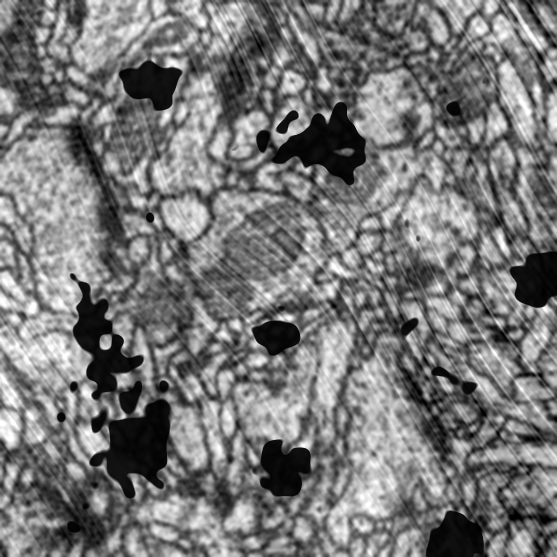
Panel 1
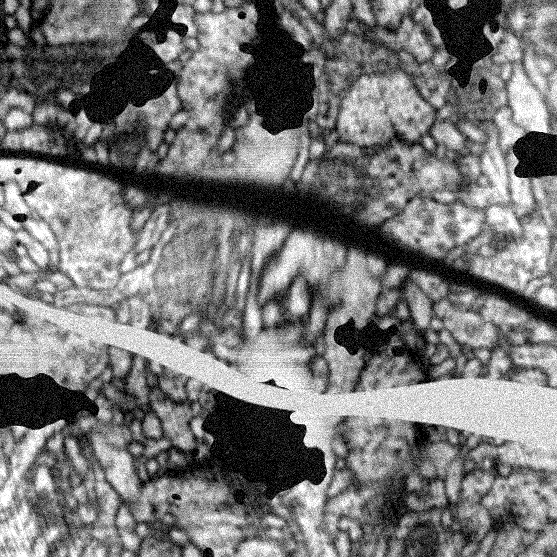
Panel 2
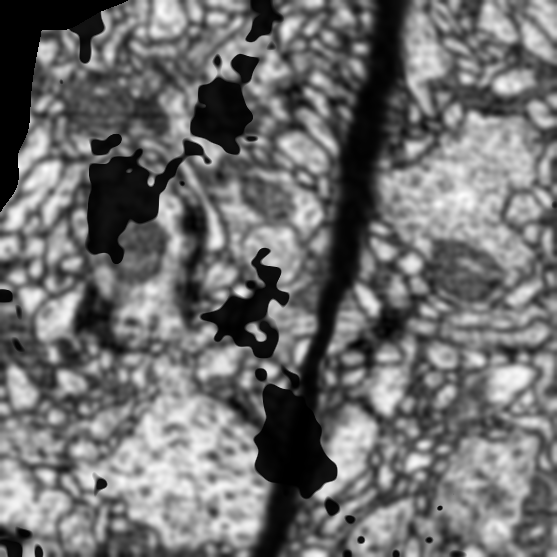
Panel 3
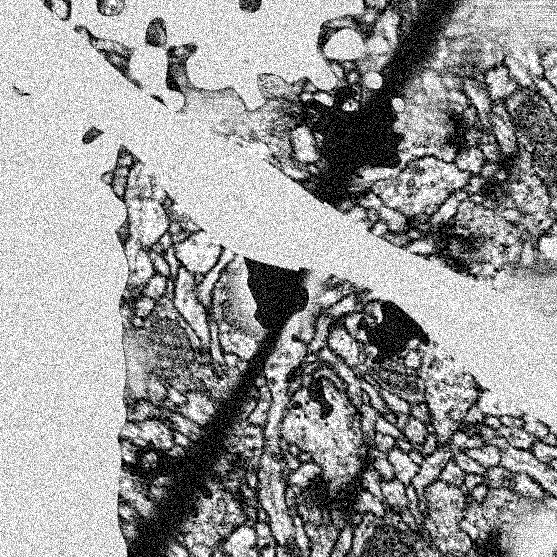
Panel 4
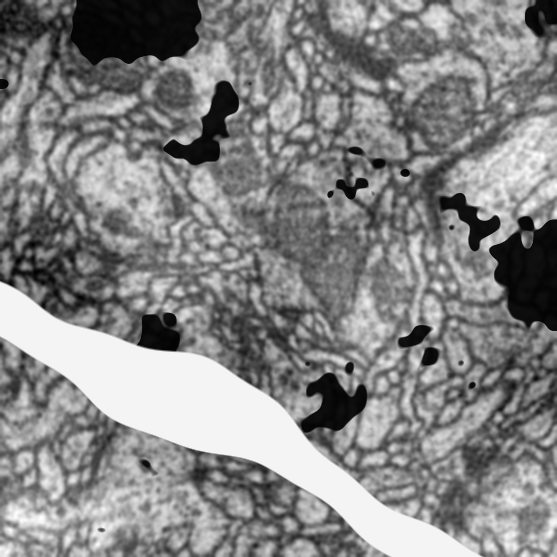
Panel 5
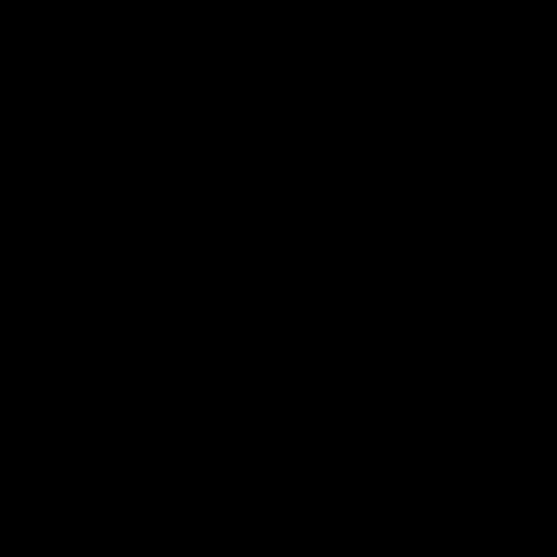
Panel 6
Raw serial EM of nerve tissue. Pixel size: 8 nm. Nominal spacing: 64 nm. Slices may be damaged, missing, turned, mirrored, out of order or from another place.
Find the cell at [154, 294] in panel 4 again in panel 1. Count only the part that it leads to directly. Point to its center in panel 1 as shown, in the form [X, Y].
[137, 250]

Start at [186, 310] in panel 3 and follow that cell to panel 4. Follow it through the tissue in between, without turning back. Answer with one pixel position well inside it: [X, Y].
[426, 183]

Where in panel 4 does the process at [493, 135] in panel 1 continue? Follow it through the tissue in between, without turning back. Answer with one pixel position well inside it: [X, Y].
[499, 86]

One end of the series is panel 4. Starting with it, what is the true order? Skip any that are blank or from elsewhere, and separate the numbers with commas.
4, 2, 1, 5, 3

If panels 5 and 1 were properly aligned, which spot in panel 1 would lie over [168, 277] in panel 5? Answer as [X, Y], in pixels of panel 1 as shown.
[408, 302]

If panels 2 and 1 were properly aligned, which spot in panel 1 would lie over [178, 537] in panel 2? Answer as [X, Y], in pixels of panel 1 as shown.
[186, 550]

